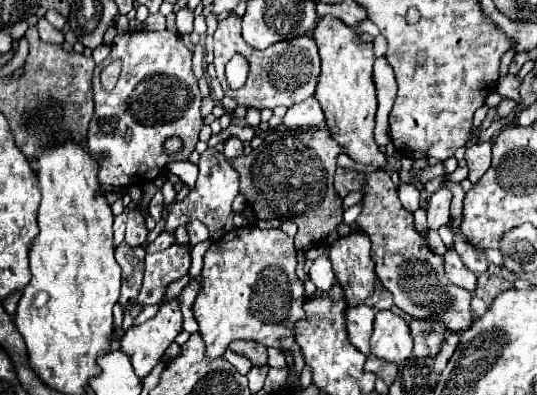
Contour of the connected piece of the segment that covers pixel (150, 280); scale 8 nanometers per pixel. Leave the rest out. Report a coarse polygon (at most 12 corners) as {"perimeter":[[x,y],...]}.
{"perimeter":[[183,245],[151,253],[133,305],[161,303],[167,287],[189,273]]}

